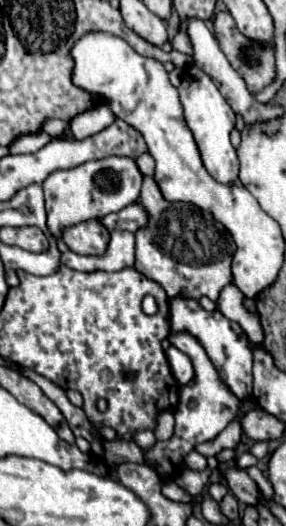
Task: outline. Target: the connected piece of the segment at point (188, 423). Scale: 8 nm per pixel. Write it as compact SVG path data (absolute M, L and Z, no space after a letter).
M180 332L180 334L170 336L170 344L176 346L178 350L182 350L192 360L196 380L194 380L194 386L180 388L180 404L174 414L174 418L176 418L174 436L168 442L156 442L156 446L146 452L146 464L152 466L166 480L174 480L182 472L182 458L196 444L214 440L240 414L240 406L242 406L242 402L236 398L236 394L232 394L232 390L228 390L228 386L224 386L216 368L212 366L210 358L206 356L204 348L200 346L200 342L194 336L190 336L188 332Z

